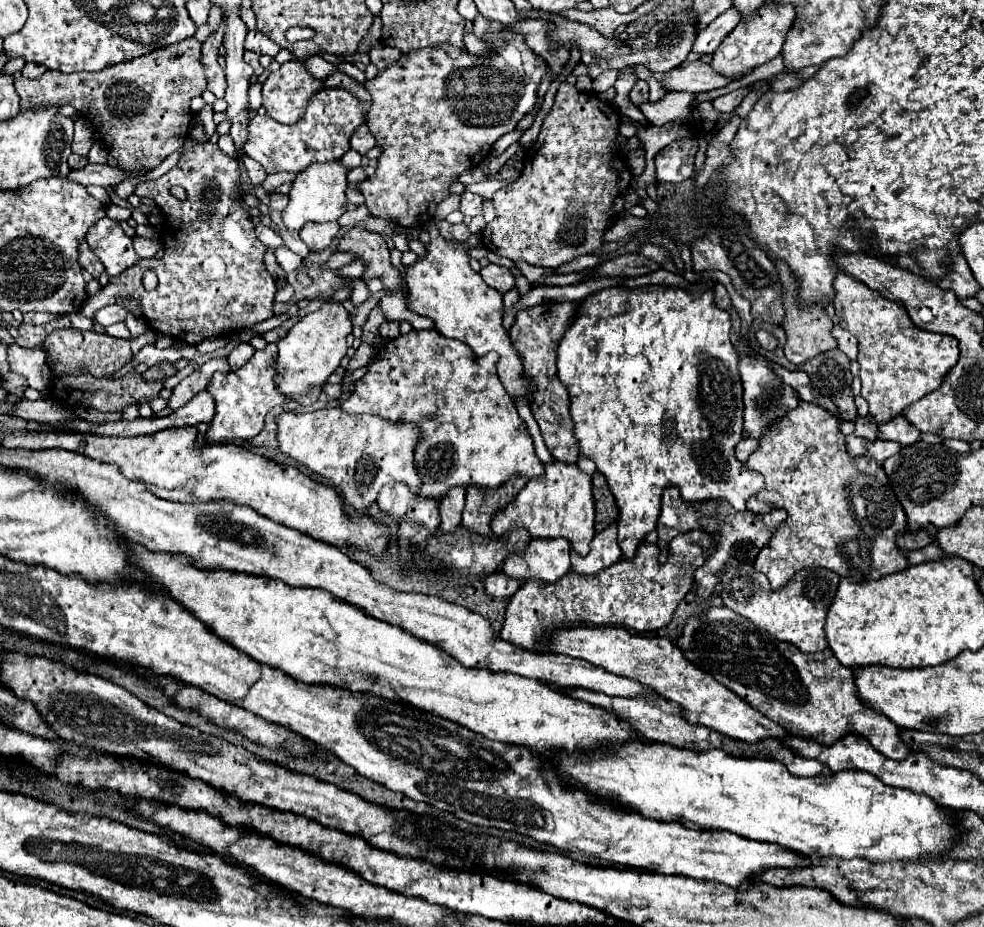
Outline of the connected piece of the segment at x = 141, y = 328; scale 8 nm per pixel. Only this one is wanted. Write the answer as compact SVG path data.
M128 313L125 320L125 324L127 325L131 333L131 337L129 338L129 340L132 340L133 338L139 336L140 334L145 333L148 329L145 320L139 316L137 317L132 313Z

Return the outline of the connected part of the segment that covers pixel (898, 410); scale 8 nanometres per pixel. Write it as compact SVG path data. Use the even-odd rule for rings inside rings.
M843 271L837 273L833 287L839 325L859 341L861 397L869 403L869 415L877 425L903 415L911 403L941 387L947 371L959 361L959 341L955 337L925 333L913 325L901 303L885 299Z

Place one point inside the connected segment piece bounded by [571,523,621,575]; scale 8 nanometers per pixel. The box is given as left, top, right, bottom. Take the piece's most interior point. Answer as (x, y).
(604, 551)

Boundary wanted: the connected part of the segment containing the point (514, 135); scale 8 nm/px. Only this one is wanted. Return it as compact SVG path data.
M513 130L504 136L500 137L496 143L493 145L493 154L502 154L511 144L518 141L523 134L523 131Z

